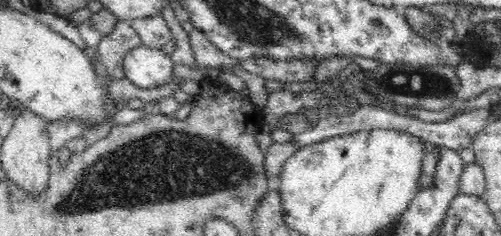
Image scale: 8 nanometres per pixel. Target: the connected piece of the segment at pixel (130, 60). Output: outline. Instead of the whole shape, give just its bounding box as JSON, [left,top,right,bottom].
[123,47,174,88]

